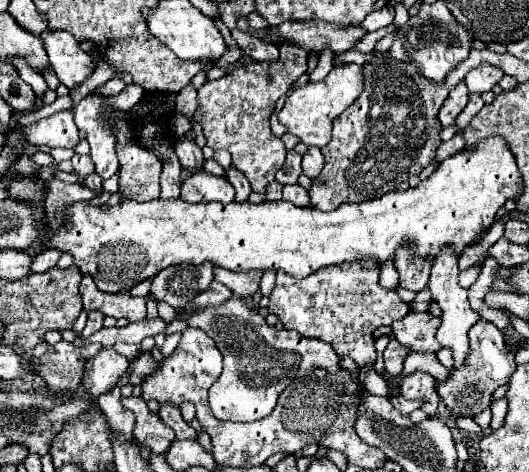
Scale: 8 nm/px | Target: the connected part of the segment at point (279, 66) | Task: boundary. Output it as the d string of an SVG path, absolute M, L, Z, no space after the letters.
M281 46L281 56L274 63L270 62L249 62L243 66L237 66L235 70L229 70L223 78L211 80L203 84L197 90L197 110L193 114L193 122L201 124L207 146L213 150L227 150L233 156L233 166L243 172L251 184L251 188L259 194L265 194L267 184L275 180L275 172L283 166L285 162L285 146L281 138L273 136L269 128L269 118L275 110L275 102L307 72L307 52L301 46Z

